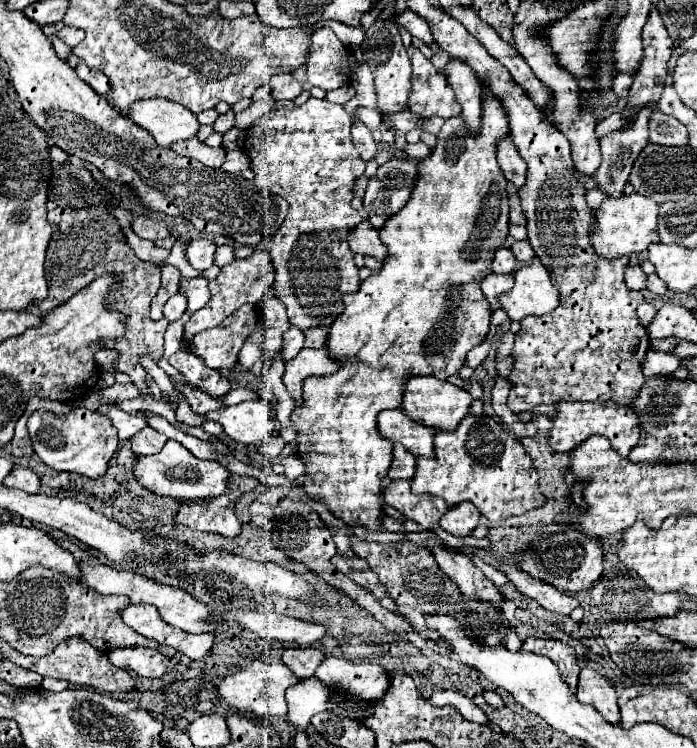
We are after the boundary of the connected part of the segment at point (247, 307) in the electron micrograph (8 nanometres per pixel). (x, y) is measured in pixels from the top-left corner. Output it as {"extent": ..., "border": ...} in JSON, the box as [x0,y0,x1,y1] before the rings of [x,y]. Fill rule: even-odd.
{"extent":[190,304,266,370],"border":[[[244,304],[220,326],[196,334],[190,350],[196,352],[208,368],[232,370],[236,366],[242,340],[248,340],[256,329],[266,329],[261,313],[256,311],[259,310],[252,304]]]}

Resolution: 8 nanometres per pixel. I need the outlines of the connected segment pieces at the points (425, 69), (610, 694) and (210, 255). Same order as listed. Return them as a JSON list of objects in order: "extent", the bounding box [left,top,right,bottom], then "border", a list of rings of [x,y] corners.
[{"extent":[407,46,460,118],"border":[[[410,46],[407,53],[414,71],[409,110],[414,114],[420,114],[422,118],[430,118],[430,116],[450,118],[460,114],[460,104],[444,72],[436,70],[432,62],[418,48]]]},{"extent":[576,668,620,724],"border":[[[584,668],[580,672],[580,682],[578,682],[576,698],[582,704],[590,704],[596,710],[600,710],[600,714],[604,716],[606,722],[610,722],[610,724],[618,724],[620,722],[620,710],[618,710],[616,690],[596,670]]]},{"extent":[186,240,216,272],"border":[[[192,240],[186,248],[186,260],[192,268],[204,272],[214,264],[214,252],[216,246],[210,240]]]}]

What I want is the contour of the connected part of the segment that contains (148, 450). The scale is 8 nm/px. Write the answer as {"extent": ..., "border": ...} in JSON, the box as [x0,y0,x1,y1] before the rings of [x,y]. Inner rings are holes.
{"extent":[132,428,166,456],"border":[[[142,428],[140,432],[136,432],[132,438],[132,452],[136,456],[150,456],[150,454],[158,454],[160,448],[164,448],[166,444],[166,436],[164,434],[158,434],[156,430],[152,428]]]}

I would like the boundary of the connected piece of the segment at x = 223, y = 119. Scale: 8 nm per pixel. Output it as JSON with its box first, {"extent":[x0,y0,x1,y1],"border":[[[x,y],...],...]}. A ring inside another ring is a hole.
{"extent":[213,110,235,134],"border":[[[233,110],[226,114],[219,116],[216,122],[213,124],[214,132],[223,134],[225,131],[234,126],[235,114]]]}

